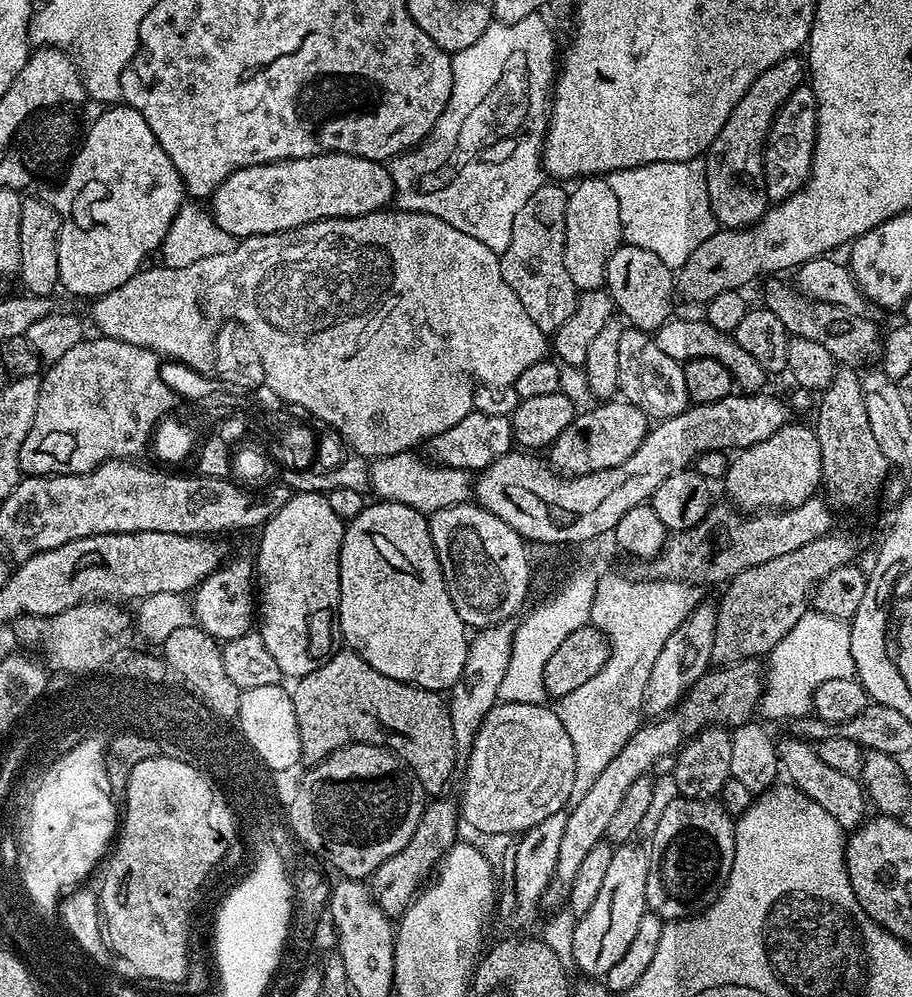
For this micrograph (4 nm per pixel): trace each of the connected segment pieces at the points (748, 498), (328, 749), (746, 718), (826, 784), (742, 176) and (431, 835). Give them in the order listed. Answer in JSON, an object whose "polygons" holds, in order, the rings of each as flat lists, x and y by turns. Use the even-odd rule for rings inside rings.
{"polygons":[[[789,422,783,424,770,438,749,448,739,449,728,461,728,472,722,486,728,491,727,499,740,510,779,510,793,508,817,495,824,475,822,474,822,450,818,446,815,427]],[[333,651,318,670,291,685,301,757,313,765,347,744,377,744,407,762,425,793,443,793,458,759,445,697,417,684,386,678,357,652,343,651]],[[759,659,737,660,734,664,716,666,694,682,684,699,673,710,665,712,659,718,649,719,649,724,648,721,641,723,630,742,626,742,626,746,622,746,622,750,614,754,614,759,608,763,606,770,598,774,594,786,590,786,590,790,586,790,586,794,579,796,567,809,566,831,562,834,558,849,558,864,554,866,554,874,544,891,543,903,567,905,570,886,574,886,574,877,578,875,582,858,586,858,586,854,590,854,590,850,594,850,594,846,607,837,610,821,614,814,618,814,622,798,626,798,630,786,634,786,638,778,653,771,651,768,655,766,659,756,671,757,704,728,749,723,760,703,764,685,765,673]],[[789,738,783,745,779,745,779,767,783,775,788,775,791,787,797,788,803,796,809,796,845,833,851,834,864,823,870,804,866,799,864,785,859,779,850,774,842,774,839,770,833,770,822,762,819,751,811,743,804,739]],[[787,56,764,70,738,100,726,123,703,157,707,194,717,223,724,228,744,228,756,223,767,212,770,201,765,190,763,148,777,110,803,83,803,61]],[[444,798,433,799,436,800,433,804,432,801,425,803,424,813,418,822,418,830,414,830,410,842,406,846,402,846,402,850,398,850,398,854,394,854,394,858,382,862,382,866,378,866,378,870,372,873,370,877,372,897,376,900,377,906,390,918,399,917,400,913,408,908,408,904,416,897,416,893,420,891,425,881,433,875,436,865,440,863,440,859,452,849,453,844,457,843,456,827,461,827,462,824,462,817,458,811,457,801,455,799,440,799]]]}

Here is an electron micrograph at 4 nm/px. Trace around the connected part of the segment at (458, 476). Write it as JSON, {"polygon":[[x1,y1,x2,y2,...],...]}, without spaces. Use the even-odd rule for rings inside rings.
{"polygon":[[411,451,390,454,389,456,378,456,370,464,370,482,372,483,371,491,377,492,380,500,393,500,399,504,410,506,414,510,431,514,442,510,446,506,463,504,470,496,470,476,462,468,445,468,429,462,427,459,412,456]]}

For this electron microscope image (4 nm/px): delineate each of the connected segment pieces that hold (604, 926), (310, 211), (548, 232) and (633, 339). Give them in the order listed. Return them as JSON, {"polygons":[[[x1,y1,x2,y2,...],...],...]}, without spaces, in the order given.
{"polygons":[[[625,842,613,847,610,867,606,869,598,898,590,905,590,910,575,921,573,936,573,965,585,977,607,977,608,971,626,954,630,941,638,930,648,907,646,902,646,878,648,877,649,853,635,848,635,843]],[[341,152,279,160,234,170,210,198,210,211,226,234,243,238,285,232,335,216,365,216,393,203,391,171,379,160]],[[545,182,540,185,530,199,518,210,514,217,514,231,510,233,510,246,500,256,502,278,506,278,506,286,518,294,518,302,534,326,546,334,551,334,570,318,574,312,578,289,570,282,570,274,566,274,564,265,564,215,568,192,560,189,556,182]],[[625,327,618,341,618,382,619,395,629,404,638,406,638,410,645,412,653,421,674,418,690,407,684,364,660,350,655,339,640,328]]]}

